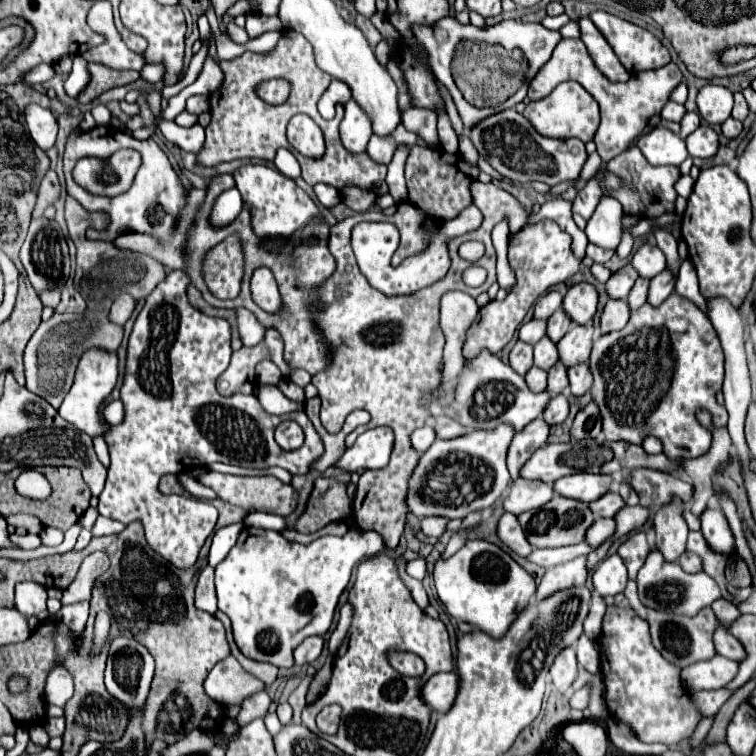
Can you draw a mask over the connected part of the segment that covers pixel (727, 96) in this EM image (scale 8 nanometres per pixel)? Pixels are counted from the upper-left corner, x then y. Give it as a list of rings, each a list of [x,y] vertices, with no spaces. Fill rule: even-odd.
[[[704,85],[696,97],[700,117],[704,117],[710,125],[724,123],[730,117],[734,99],[726,87],[720,85]]]

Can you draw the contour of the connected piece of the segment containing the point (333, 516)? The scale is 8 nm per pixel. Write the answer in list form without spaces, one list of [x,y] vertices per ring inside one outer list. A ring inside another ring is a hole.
[[[320,477],[314,483],[314,491],[308,501],[306,513],[298,519],[296,529],[300,533],[314,533],[328,523],[340,521],[352,509],[352,499],[346,495],[346,485],[334,477]]]

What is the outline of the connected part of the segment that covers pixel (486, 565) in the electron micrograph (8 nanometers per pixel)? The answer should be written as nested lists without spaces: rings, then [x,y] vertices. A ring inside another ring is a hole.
[[[470,539],[456,555],[438,559],[434,565],[434,585],[446,611],[460,621],[466,621],[492,637],[506,635],[510,623],[522,613],[522,607],[532,601],[536,583],[506,551],[484,539]]]

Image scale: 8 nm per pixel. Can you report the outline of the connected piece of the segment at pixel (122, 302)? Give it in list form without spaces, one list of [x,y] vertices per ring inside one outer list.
[[[122,293],[114,299],[112,307],[110,307],[110,315],[108,319],[112,323],[118,323],[120,327],[124,327],[124,323],[132,317],[132,311],[136,307],[136,299],[130,295],[130,293]]]

